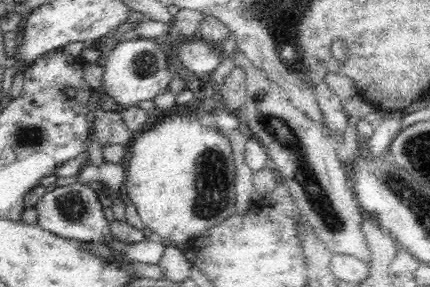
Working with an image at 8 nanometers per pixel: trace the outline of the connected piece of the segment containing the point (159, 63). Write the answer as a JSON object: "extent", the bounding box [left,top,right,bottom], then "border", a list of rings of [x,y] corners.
{"extent":[103,38,174,108],"border":[[[150,38],[116,39],[106,52],[103,86],[106,93],[123,108],[135,106],[138,101],[150,101],[167,90],[174,72],[168,67],[168,57],[162,45]]]}

